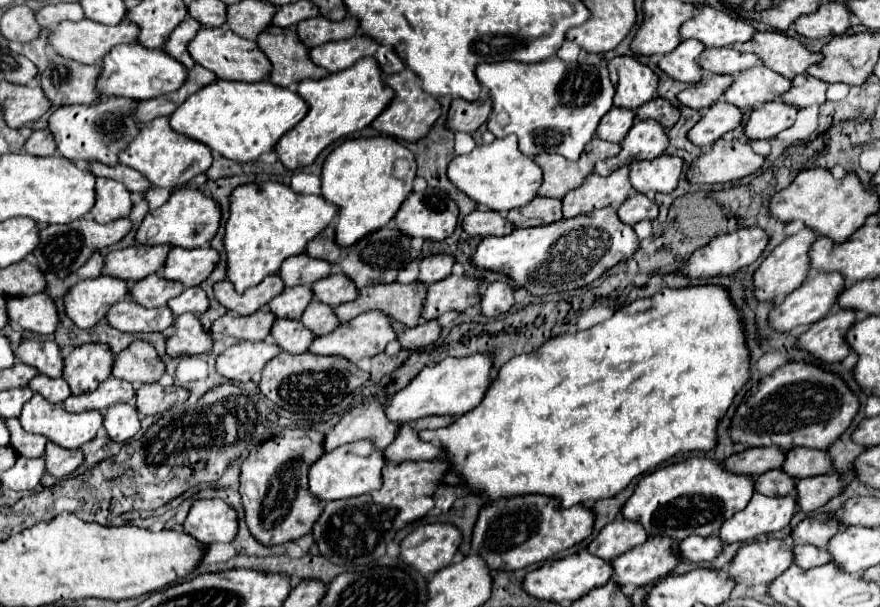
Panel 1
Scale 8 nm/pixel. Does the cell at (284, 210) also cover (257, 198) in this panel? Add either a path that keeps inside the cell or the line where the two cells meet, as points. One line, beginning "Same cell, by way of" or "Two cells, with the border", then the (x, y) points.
Same cell, by way of (277, 218)

